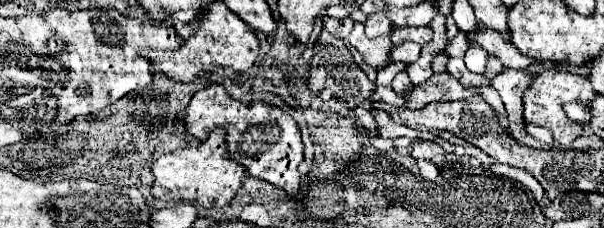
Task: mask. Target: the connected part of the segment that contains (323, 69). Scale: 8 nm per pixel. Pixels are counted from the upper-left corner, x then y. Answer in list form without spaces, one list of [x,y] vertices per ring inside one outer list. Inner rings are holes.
[[[322,31],[320,39],[314,43],[314,55],[312,55],[312,63],[308,67],[308,87],[314,93],[322,91],[322,89],[330,89],[332,95],[340,97],[340,101],[348,103],[350,107],[358,107],[358,105],[362,105],[362,99],[368,99],[368,93],[374,87],[374,83],[370,83],[368,77],[362,73],[362,69],[354,63],[344,41],[332,37],[328,31]]]

